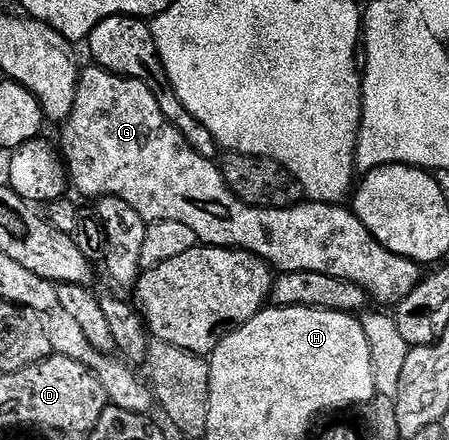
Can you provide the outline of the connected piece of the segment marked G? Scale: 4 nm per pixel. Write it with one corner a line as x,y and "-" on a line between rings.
99,67
81,68
80,81
76,84
76,98
74,99
74,111
68,117
68,120
63,122
62,129
64,134
60,137
59,148
62,150
63,161
67,165
67,173
71,184
76,187
77,191
84,197
92,197
91,199
99,199
102,197
117,197
118,199
126,199
126,203
130,203
130,207
134,207
134,211
138,211
138,215
142,215
142,219
149,223
154,221
173,221
174,223
186,223
186,227
190,227
190,231
194,231
197,242
206,245
217,245
223,249
245,249
246,252
254,254
256,257
262,258
268,262
273,270
280,273
293,273
294,271
318,271
322,275
334,275
334,279
346,279
350,283
354,283
358,287
362,287
368,292
369,298
373,302
376,301
377,306
395,307
400,304
402,299
406,299
406,295
410,295
410,291
414,291
414,287
422,280
421,266
415,261
399,257
391,253
386,247
382,247
382,243
378,243
374,239
374,235
370,235
370,231
366,231
363,223
357,219
356,214
351,208
345,207
340,203
329,203
327,201
314,201
311,199
305,200
303,203
290,207
289,209
255,209
252,205
242,203
237,199
232,192
229,191
224,177
220,173
220,166
215,160
198,155
186,143
186,139
174,128
166,119
166,115
162,115
162,111
158,107
158,99
154,99
154,95
150,91
150,87
146,87
142,83
138,83
129,77
119,77
116,73
107,73
105,69

